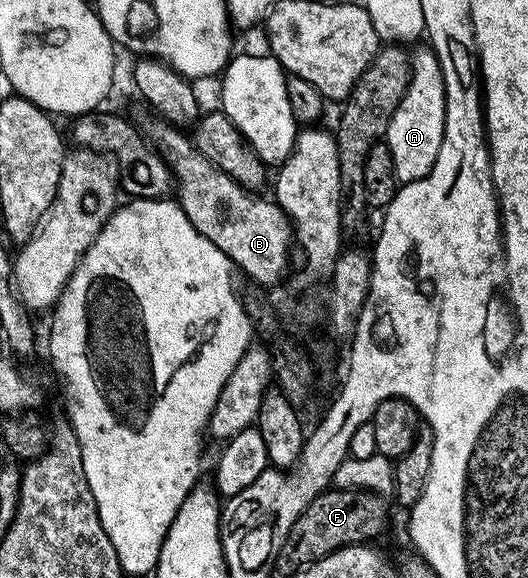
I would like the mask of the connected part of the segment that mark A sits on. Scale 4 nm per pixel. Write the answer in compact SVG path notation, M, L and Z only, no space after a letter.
M427 46L417 49L416 52L412 51L410 57L411 84L405 90L405 98L401 98L401 102L389 122L385 137L387 149L393 158L395 177L399 180L400 185L420 180L429 174L433 162L437 162L437 150L441 150L441 138L445 130L445 102L447 101L447 95L445 94L443 71L439 65L439 60L435 57L430 47Z

